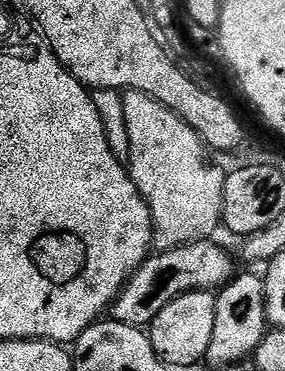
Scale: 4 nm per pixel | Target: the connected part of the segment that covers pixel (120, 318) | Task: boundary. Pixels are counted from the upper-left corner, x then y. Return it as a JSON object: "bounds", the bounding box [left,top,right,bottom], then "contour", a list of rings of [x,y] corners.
{"bounds":[112,239,236,329],"contour":[[[209,239],[198,240],[195,244],[185,244],[180,248],[172,248],[168,252],[151,255],[134,276],[124,285],[122,292],[112,305],[112,319],[117,324],[145,329],[176,297],[186,292],[218,290],[229,284],[236,275],[236,269],[230,265],[230,256],[218,244],[210,244]]]}

